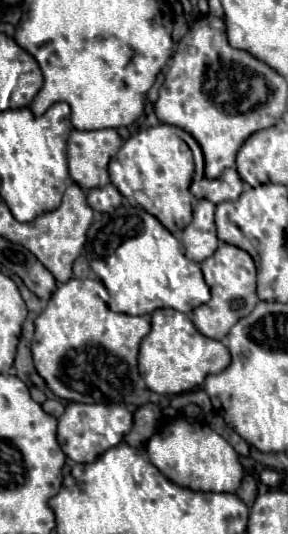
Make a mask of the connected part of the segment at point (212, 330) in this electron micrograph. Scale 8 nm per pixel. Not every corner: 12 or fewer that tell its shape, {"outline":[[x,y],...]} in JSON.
{"outline":[[228,243],[200,263],[212,299],[192,313],[222,341],[258,303],[252,257]]}

